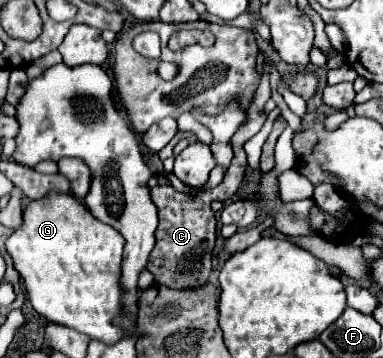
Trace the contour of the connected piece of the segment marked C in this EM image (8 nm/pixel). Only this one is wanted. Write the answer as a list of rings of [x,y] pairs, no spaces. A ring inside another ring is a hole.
[[[263,51],[265,65],[263,65],[263,77],[257,87],[255,99],[253,99],[253,109],[247,113],[247,125],[241,125],[237,133],[233,135],[233,151],[235,157],[223,177],[223,181],[207,191],[201,191],[197,195],[187,195],[175,191],[169,183],[159,183],[151,189],[151,199],[159,209],[159,227],[157,227],[157,245],[149,257],[147,269],[155,277],[155,285],[165,285],[169,289],[195,289],[203,287],[213,271],[213,247],[217,241],[217,219],[211,209],[213,201],[227,201],[239,193],[239,189],[245,183],[245,169],[247,169],[247,155],[243,151],[243,143],[257,133],[259,125],[265,121],[265,115],[259,113],[259,109],[271,99],[271,85],[269,85],[269,73],[271,73],[271,57]]]

